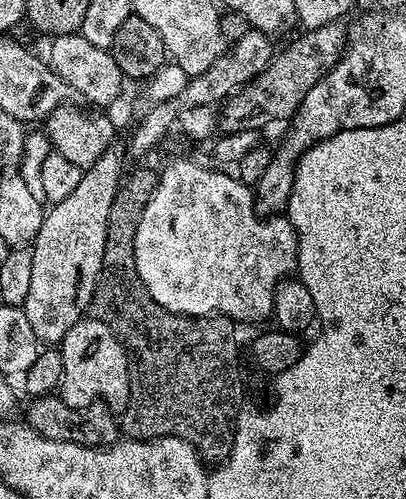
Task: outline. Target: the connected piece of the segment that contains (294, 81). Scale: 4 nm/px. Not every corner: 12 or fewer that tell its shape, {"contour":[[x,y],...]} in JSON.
{"contour":[[305,30],[222,103],[221,132],[291,120],[346,46]]}

